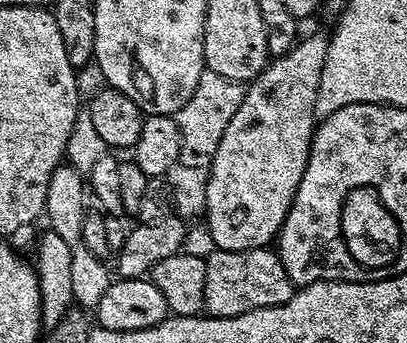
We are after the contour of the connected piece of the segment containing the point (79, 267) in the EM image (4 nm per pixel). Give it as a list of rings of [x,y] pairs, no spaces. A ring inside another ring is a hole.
[[[71,165],[56,167],[50,177],[50,185],[46,189],[44,215],[46,216],[46,220],[48,219],[47,226],[50,230],[58,233],[58,237],[62,237],[62,241],[66,241],[66,245],[70,245],[70,258],[74,261],[70,265],[70,269],[74,272],[73,300],[81,308],[95,309],[98,301],[102,301],[102,293],[106,293],[106,289],[108,288],[110,267],[105,260],[98,258],[94,253],[90,253],[90,249],[86,249],[86,245],[80,240],[84,216],[86,214],[84,193],[86,195],[86,179],[78,169]]]

